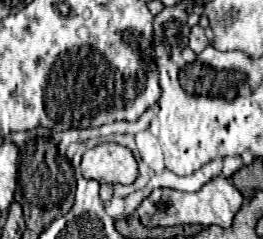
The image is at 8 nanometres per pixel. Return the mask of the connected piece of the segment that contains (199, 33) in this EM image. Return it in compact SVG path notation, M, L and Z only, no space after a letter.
M199 25L191 27L191 35L189 35L189 47L191 47L195 53L201 53L201 51L203 51L207 45L209 45L209 41L207 41L207 37L205 37L205 31L203 31Z

